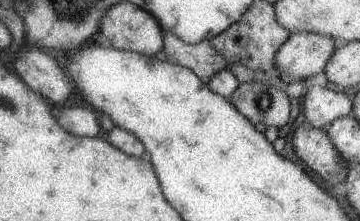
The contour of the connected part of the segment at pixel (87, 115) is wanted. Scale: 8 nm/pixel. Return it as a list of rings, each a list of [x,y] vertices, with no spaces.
[[[73,104],[63,110],[54,110],[57,122],[63,130],[75,136],[97,136],[99,134],[99,114],[87,104]]]

